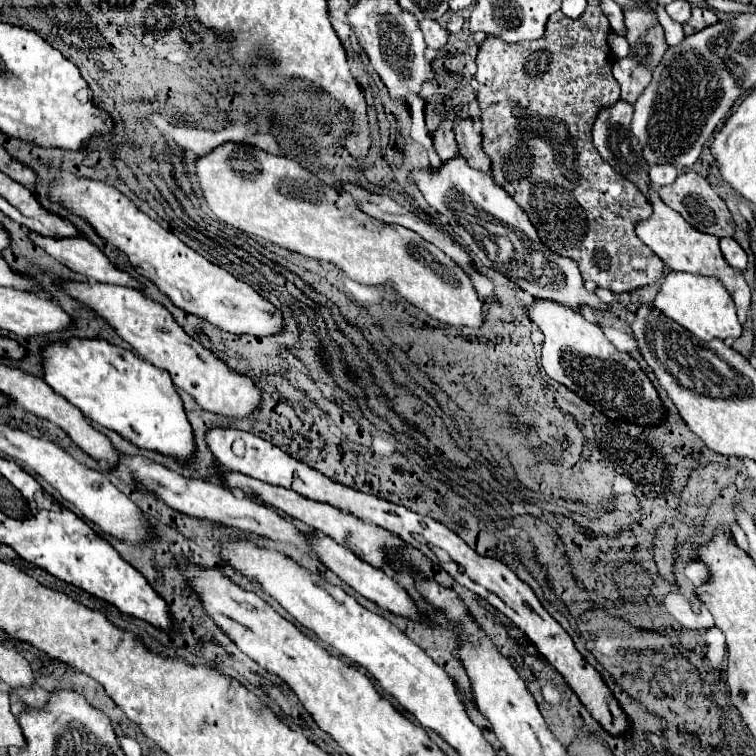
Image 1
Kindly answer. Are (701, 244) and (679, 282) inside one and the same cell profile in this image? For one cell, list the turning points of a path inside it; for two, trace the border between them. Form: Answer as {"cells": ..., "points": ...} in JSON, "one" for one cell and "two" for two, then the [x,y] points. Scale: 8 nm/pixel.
{"cells":"two","points":[[665,269],[712,276],[719,279],[731,294],[738,320],[743,325]]}

